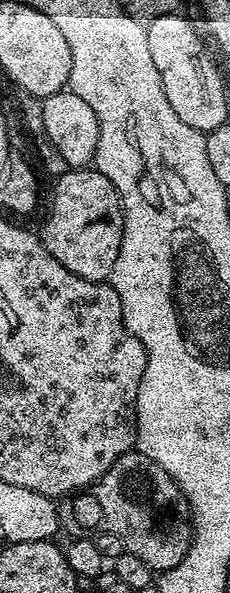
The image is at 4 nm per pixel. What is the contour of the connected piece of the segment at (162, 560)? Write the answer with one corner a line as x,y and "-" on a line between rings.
142,452
119,457
112,470
71,501
72,517
84,528
81,530
126,535
127,552
138,555
153,571
178,567
192,546
192,522
184,492

